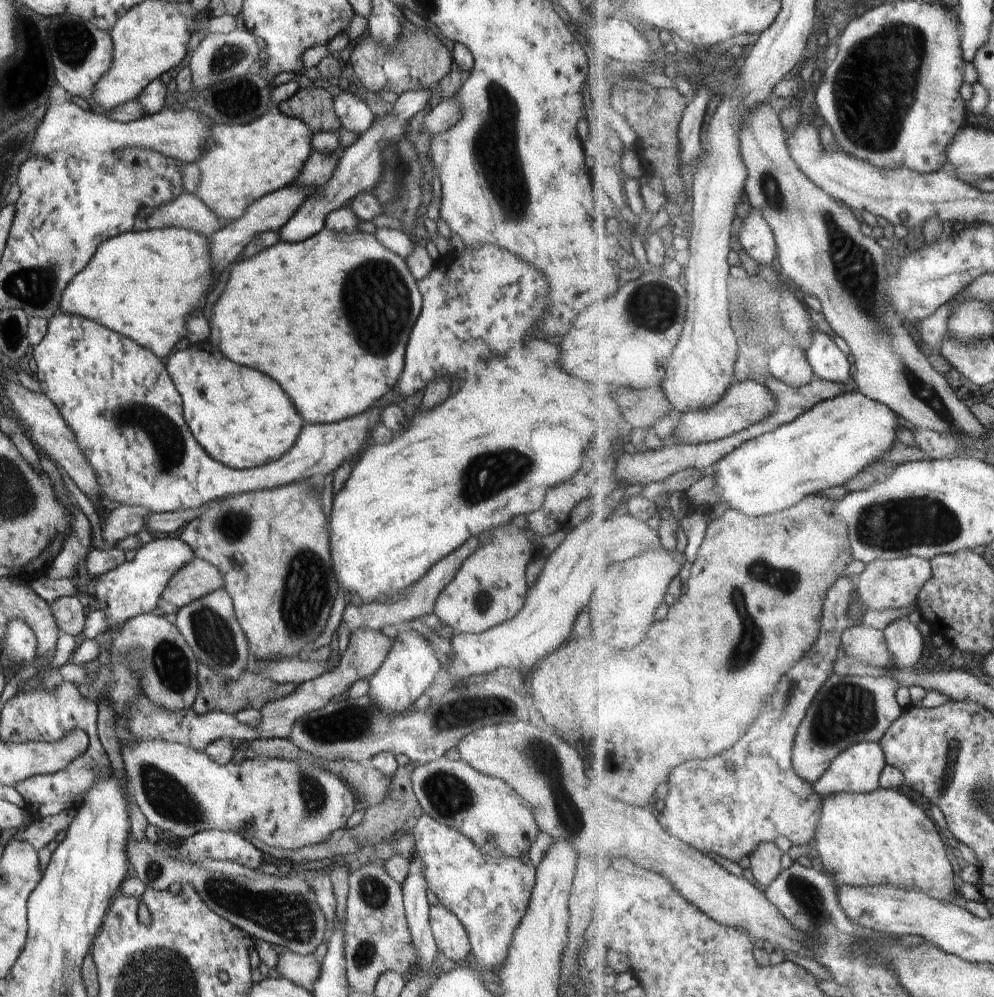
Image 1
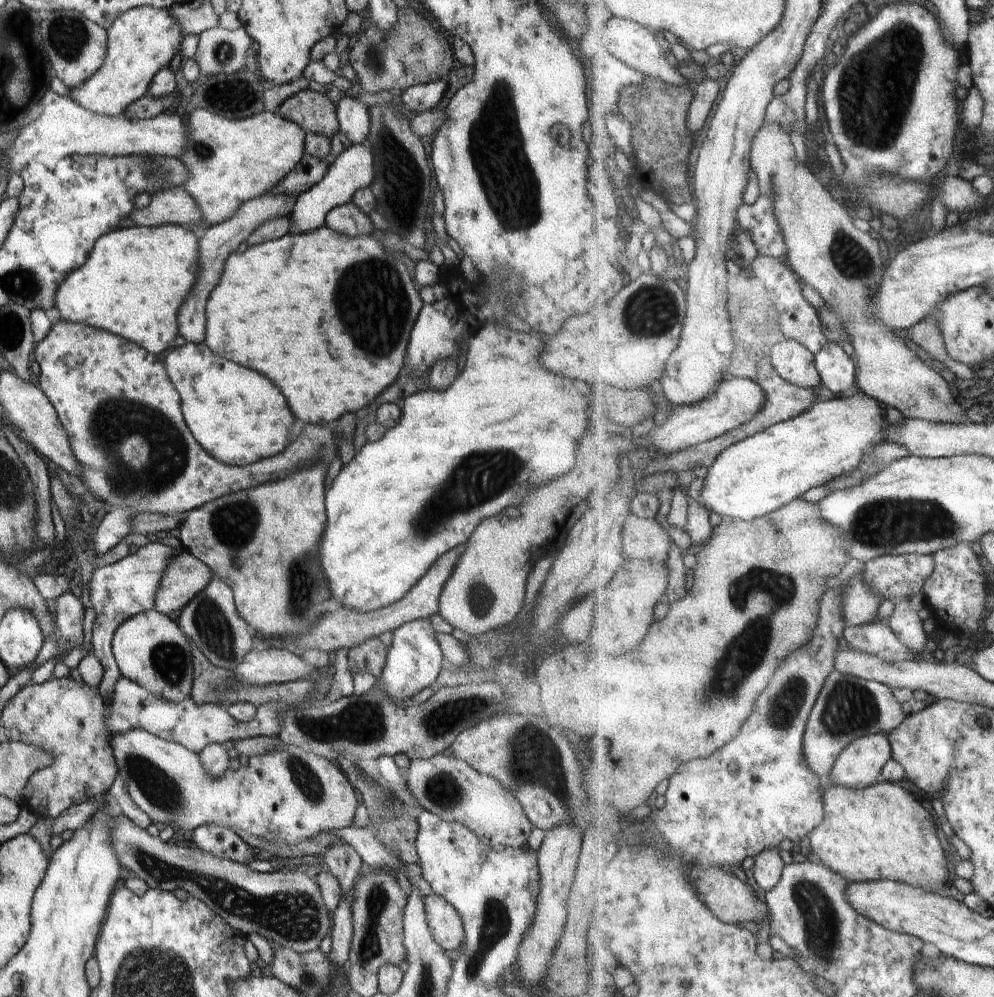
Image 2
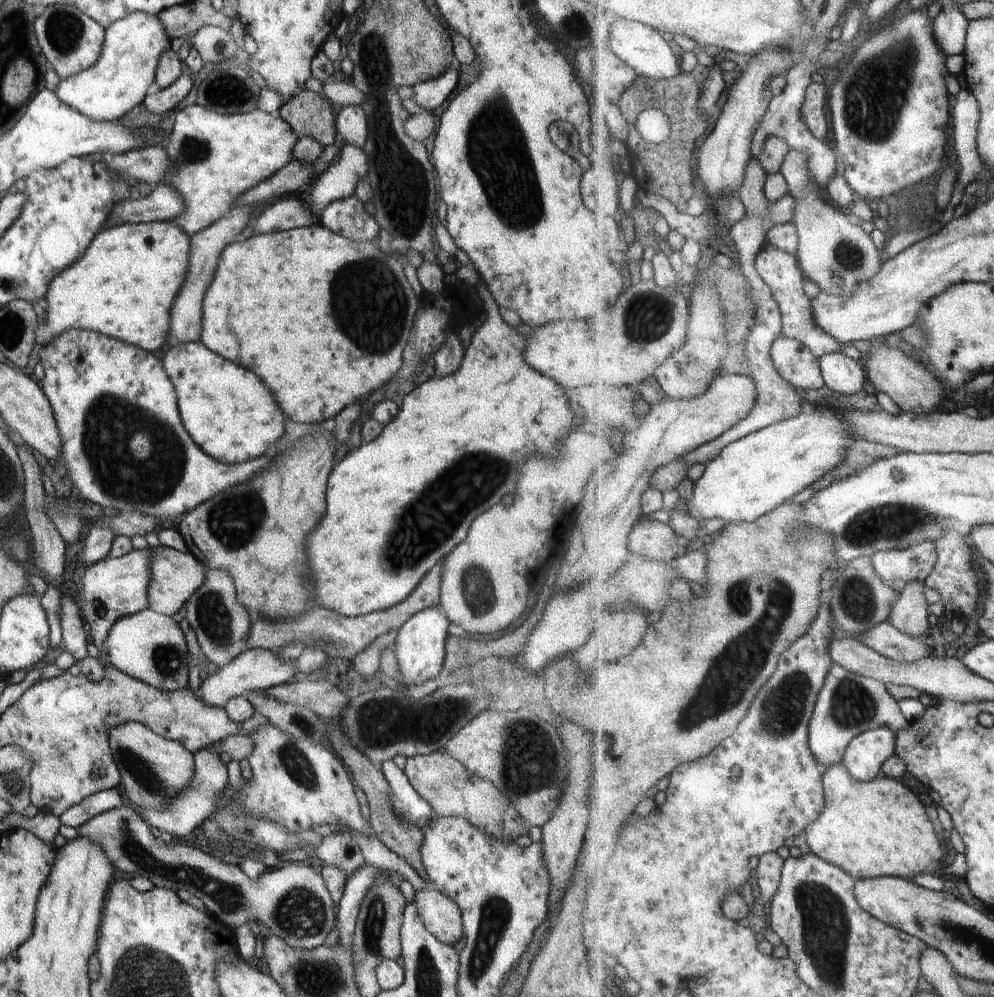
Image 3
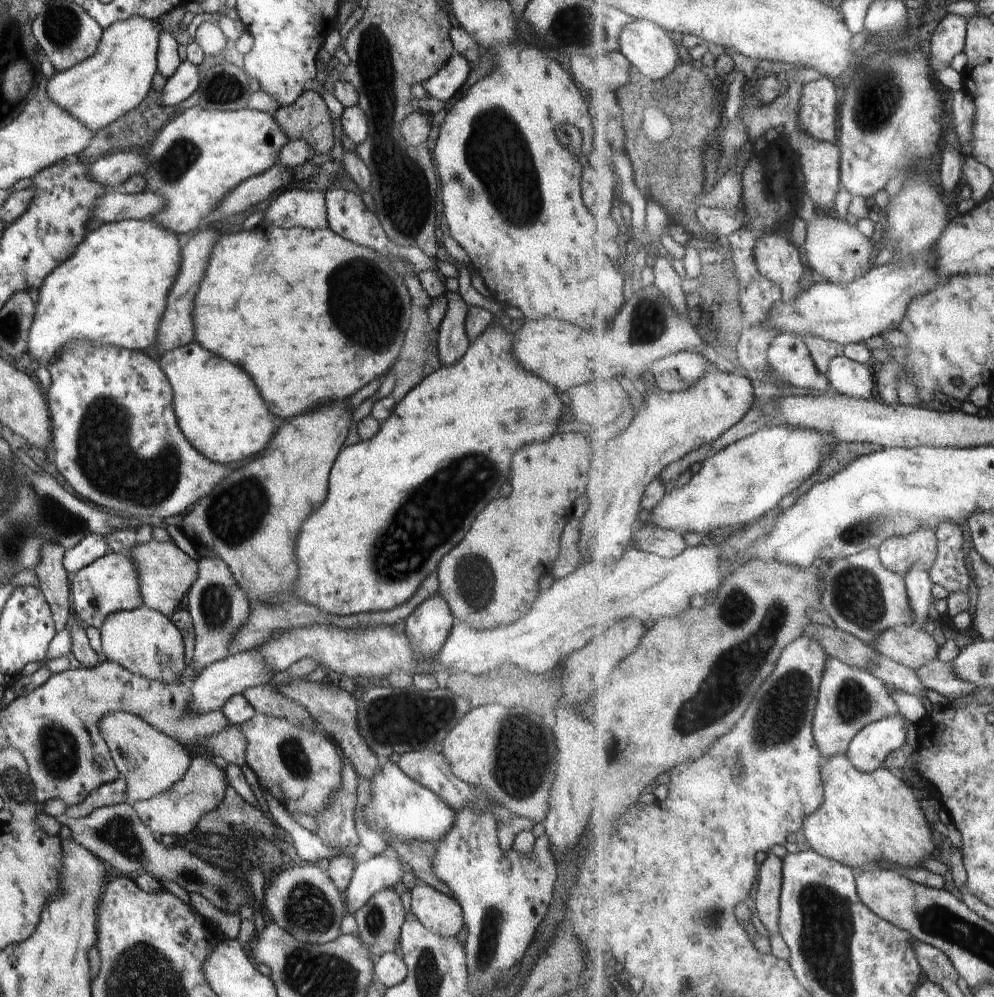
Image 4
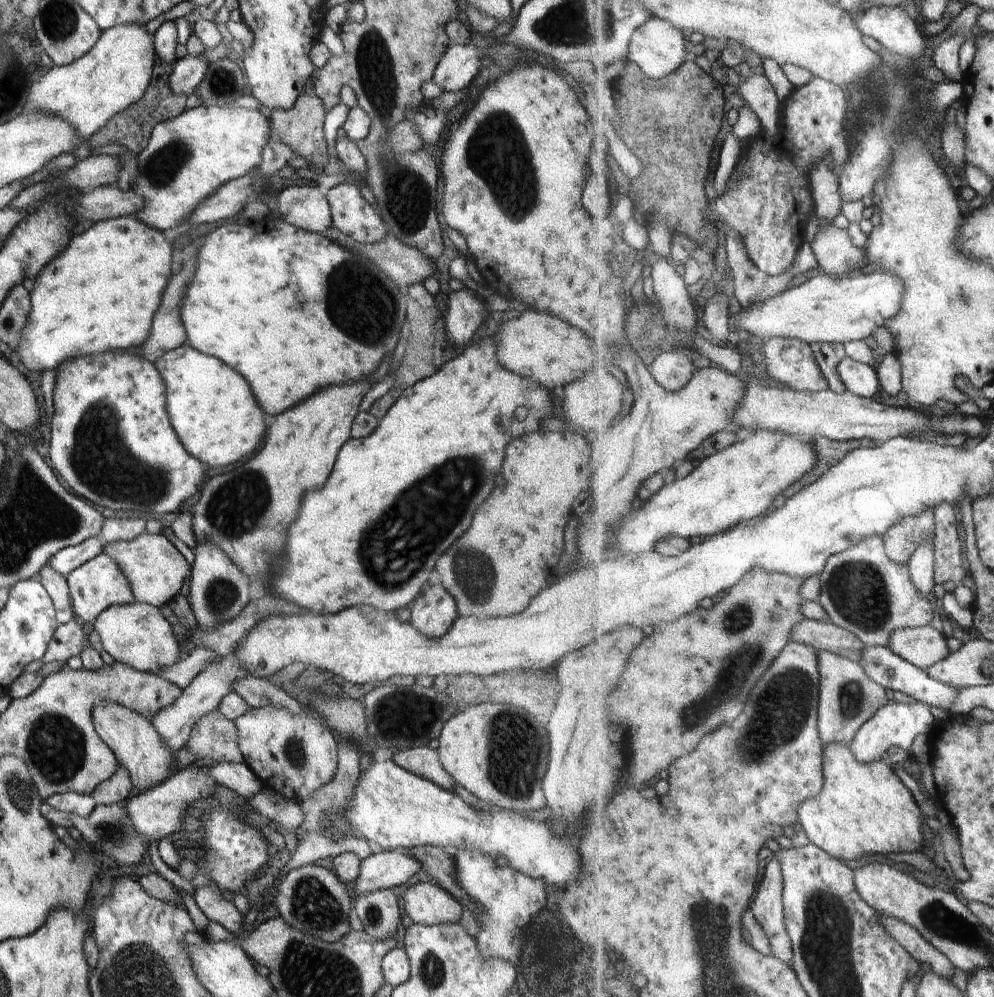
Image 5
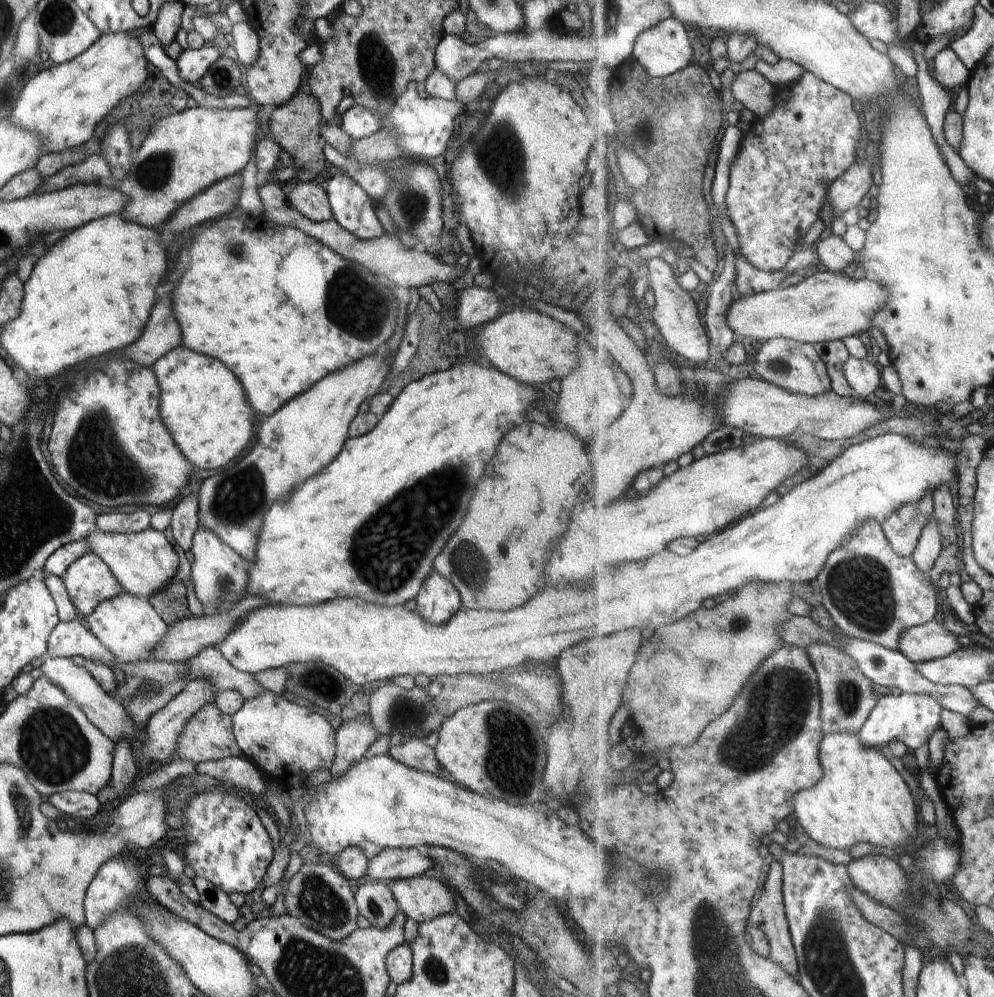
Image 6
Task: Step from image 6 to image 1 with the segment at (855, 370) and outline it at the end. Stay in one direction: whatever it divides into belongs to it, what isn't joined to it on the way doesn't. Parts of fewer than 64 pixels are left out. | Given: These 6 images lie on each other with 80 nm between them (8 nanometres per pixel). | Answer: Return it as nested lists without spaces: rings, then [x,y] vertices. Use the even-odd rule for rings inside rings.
[[[816,329],[815,339],[811,342],[808,358],[812,368],[821,379],[833,383],[847,383],[853,378],[850,358],[840,345],[835,341],[833,334],[828,334],[828,329],[823,332]]]

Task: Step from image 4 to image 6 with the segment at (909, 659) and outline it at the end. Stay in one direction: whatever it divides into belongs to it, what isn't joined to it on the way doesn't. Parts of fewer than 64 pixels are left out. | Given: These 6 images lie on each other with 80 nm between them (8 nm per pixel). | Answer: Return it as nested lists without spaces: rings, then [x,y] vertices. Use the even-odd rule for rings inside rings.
[[[935,620],[902,635],[899,650],[916,664],[946,658],[960,648],[958,635]]]

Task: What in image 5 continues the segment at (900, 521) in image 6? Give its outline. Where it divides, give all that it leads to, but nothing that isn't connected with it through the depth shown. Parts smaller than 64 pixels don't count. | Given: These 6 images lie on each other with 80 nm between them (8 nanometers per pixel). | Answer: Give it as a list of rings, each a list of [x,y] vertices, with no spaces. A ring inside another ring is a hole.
[[[927,510],[917,517],[908,517],[902,524],[892,527],[885,538],[888,556],[898,564],[908,565],[915,552],[929,539],[934,539],[936,532],[935,510]]]

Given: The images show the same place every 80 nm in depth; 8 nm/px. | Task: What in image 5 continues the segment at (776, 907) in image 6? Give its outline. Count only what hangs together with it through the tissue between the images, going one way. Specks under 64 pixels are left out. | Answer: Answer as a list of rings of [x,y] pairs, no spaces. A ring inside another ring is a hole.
[[[774,858],[767,864],[760,892],[750,902],[749,907],[770,937],[774,955],[793,964],[795,950],[787,927],[784,891],[785,874],[782,872],[782,863]]]

